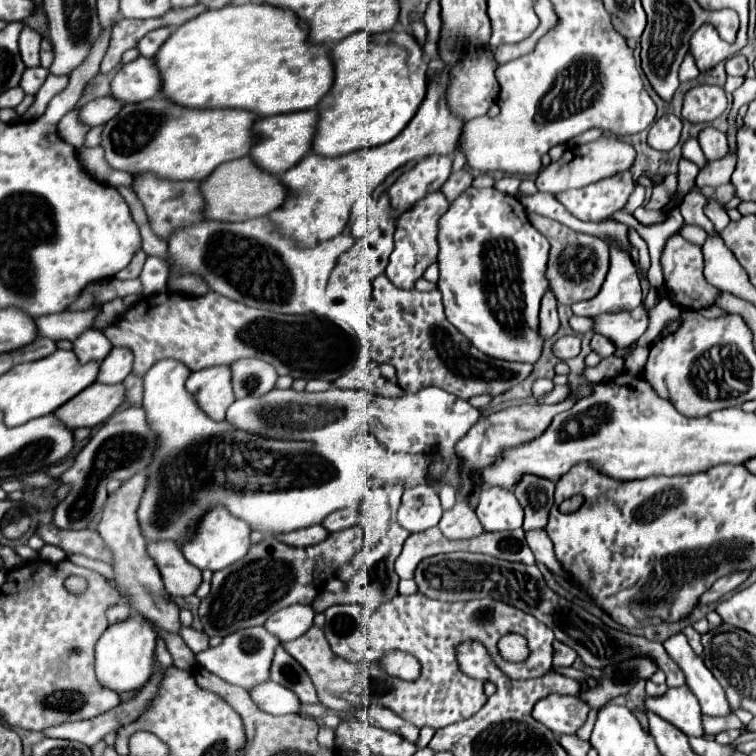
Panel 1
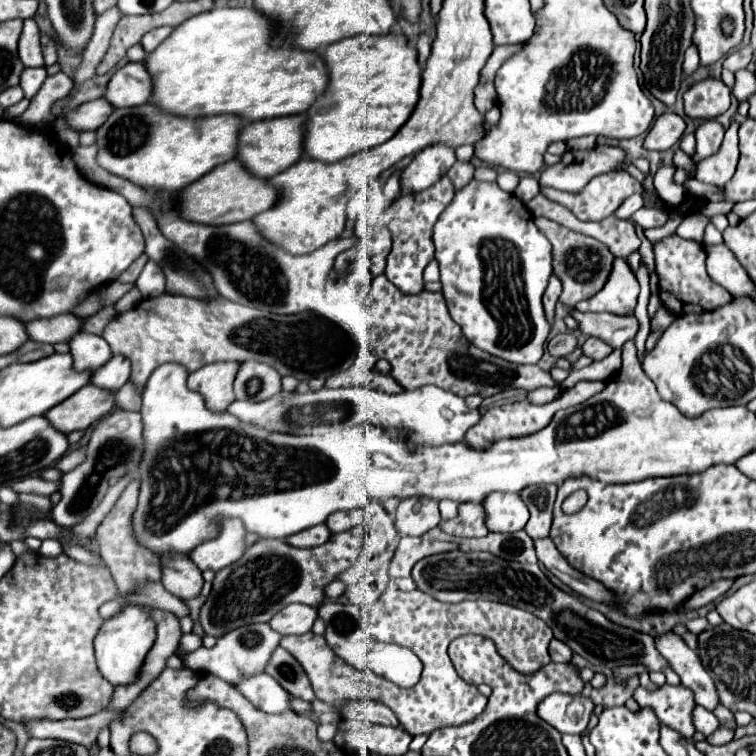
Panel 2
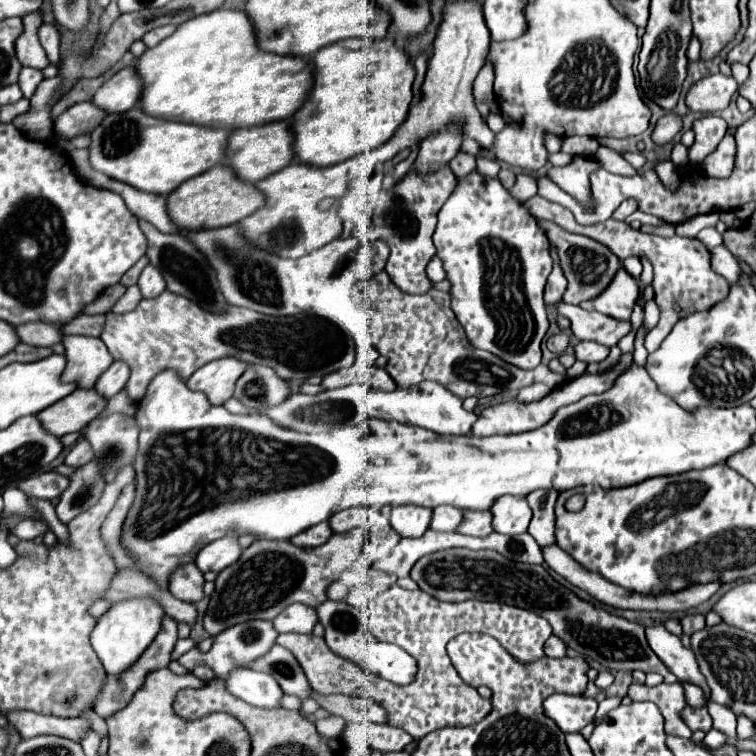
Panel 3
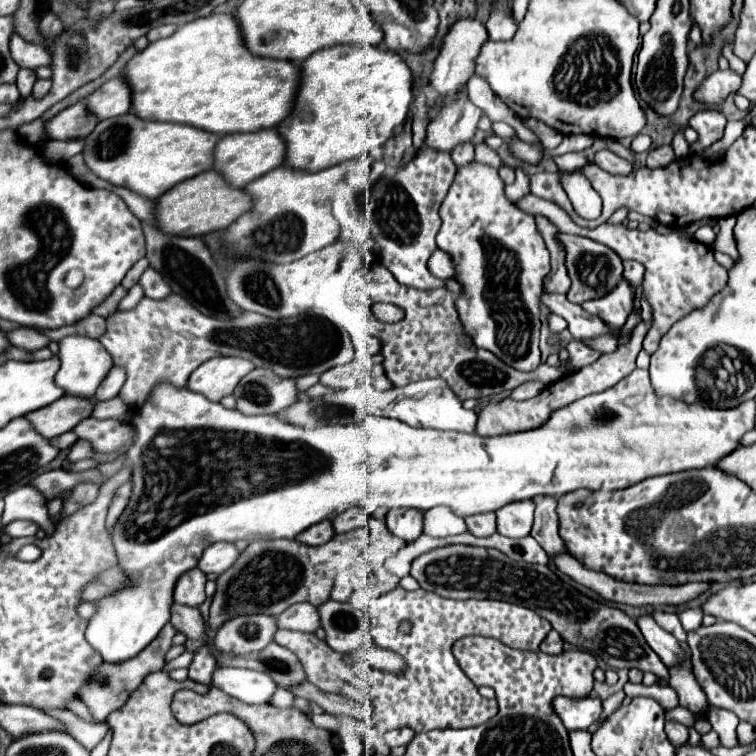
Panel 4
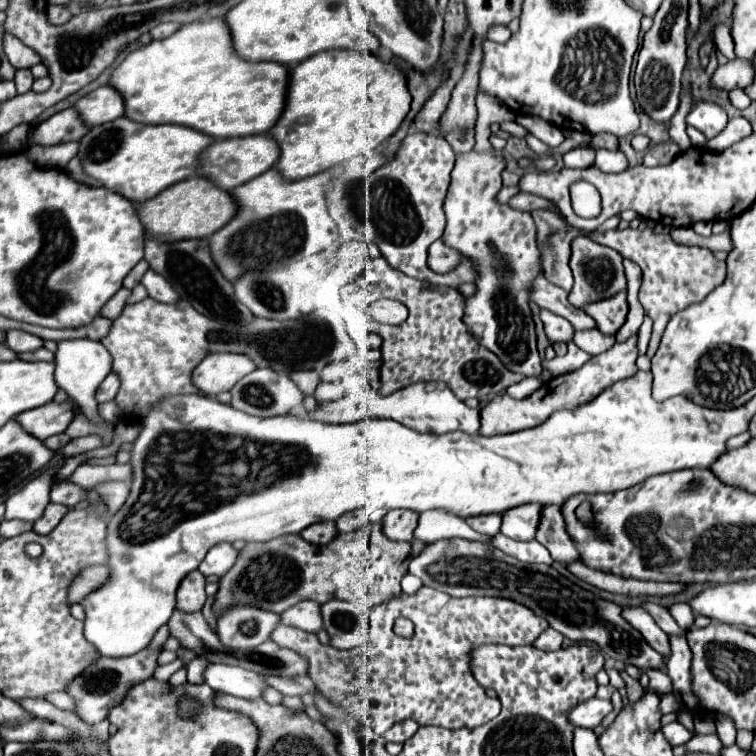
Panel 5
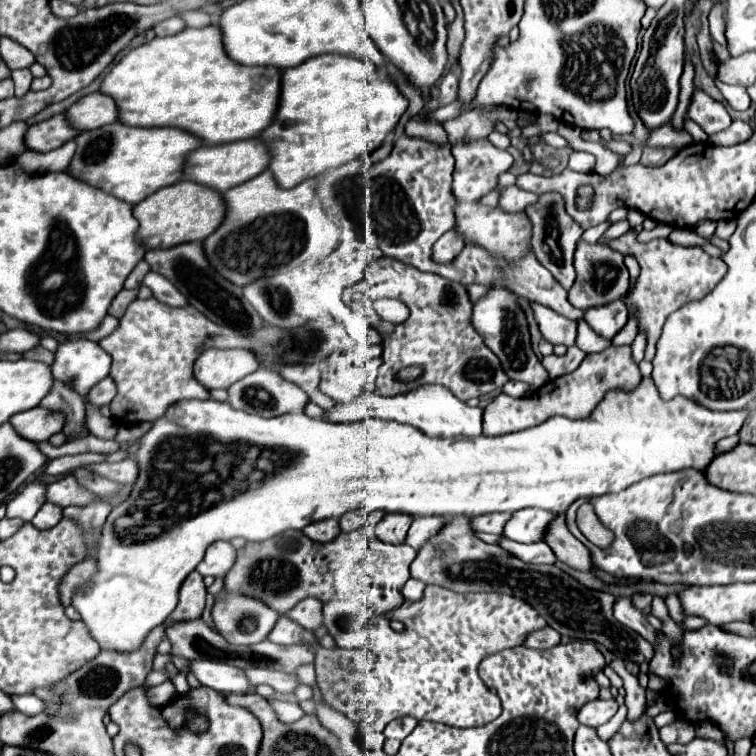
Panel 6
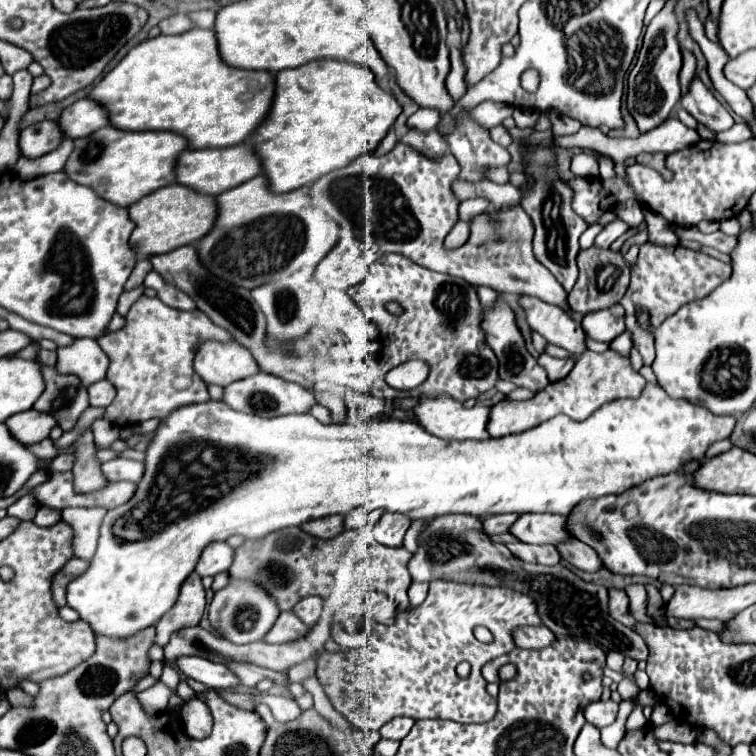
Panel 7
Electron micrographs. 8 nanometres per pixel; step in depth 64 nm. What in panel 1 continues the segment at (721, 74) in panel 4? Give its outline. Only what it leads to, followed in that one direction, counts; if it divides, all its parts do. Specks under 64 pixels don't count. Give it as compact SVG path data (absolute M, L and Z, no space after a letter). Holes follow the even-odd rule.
M704 84L686 92L682 118L688 122L712 122L728 108L726 92L722 86Z

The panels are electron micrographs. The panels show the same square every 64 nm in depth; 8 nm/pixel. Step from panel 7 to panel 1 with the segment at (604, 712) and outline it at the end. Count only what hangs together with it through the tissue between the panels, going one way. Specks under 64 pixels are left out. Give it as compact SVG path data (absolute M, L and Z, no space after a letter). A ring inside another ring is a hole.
M550 694L534 706L532 716L556 734L576 734L584 726L588 712L590 706L578 696Z

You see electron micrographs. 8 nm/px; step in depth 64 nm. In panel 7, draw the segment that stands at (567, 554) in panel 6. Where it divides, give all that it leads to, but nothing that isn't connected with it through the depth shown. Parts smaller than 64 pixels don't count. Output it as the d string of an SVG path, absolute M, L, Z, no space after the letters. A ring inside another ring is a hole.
M570 540L558 546L560 554L564 560L568 560L572 566L586 570L586 572L598 572L602 568L602 562L598 558L598 554L584 542L580 540Z

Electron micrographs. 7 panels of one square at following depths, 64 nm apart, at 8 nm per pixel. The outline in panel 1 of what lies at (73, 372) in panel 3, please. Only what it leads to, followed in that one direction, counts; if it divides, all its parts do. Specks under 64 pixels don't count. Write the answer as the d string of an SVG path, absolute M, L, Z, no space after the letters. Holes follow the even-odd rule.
M92 328L80 334L72 344L74 344L74 354L82 364L102 362L112 350L110 340L100 330L92 330Z

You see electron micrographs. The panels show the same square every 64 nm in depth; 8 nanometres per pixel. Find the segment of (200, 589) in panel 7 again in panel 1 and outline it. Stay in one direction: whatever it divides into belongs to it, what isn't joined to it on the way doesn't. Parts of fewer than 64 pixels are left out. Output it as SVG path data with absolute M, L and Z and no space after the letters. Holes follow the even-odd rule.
M150 542L148 544L148 554L156 560L164 588L172 596L192 596L196 594L198 586L202 584L202 574L200 570L190 564L180 548L172 542Z

